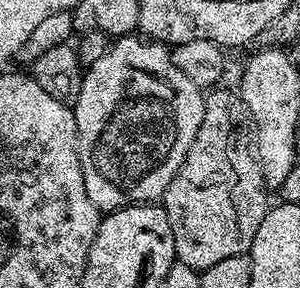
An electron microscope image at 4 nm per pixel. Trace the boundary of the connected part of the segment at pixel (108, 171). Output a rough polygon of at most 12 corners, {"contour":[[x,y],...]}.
{"contour":[[143,35],[115,38],[74,102],[86,195],[156,203],[205,94]]}

